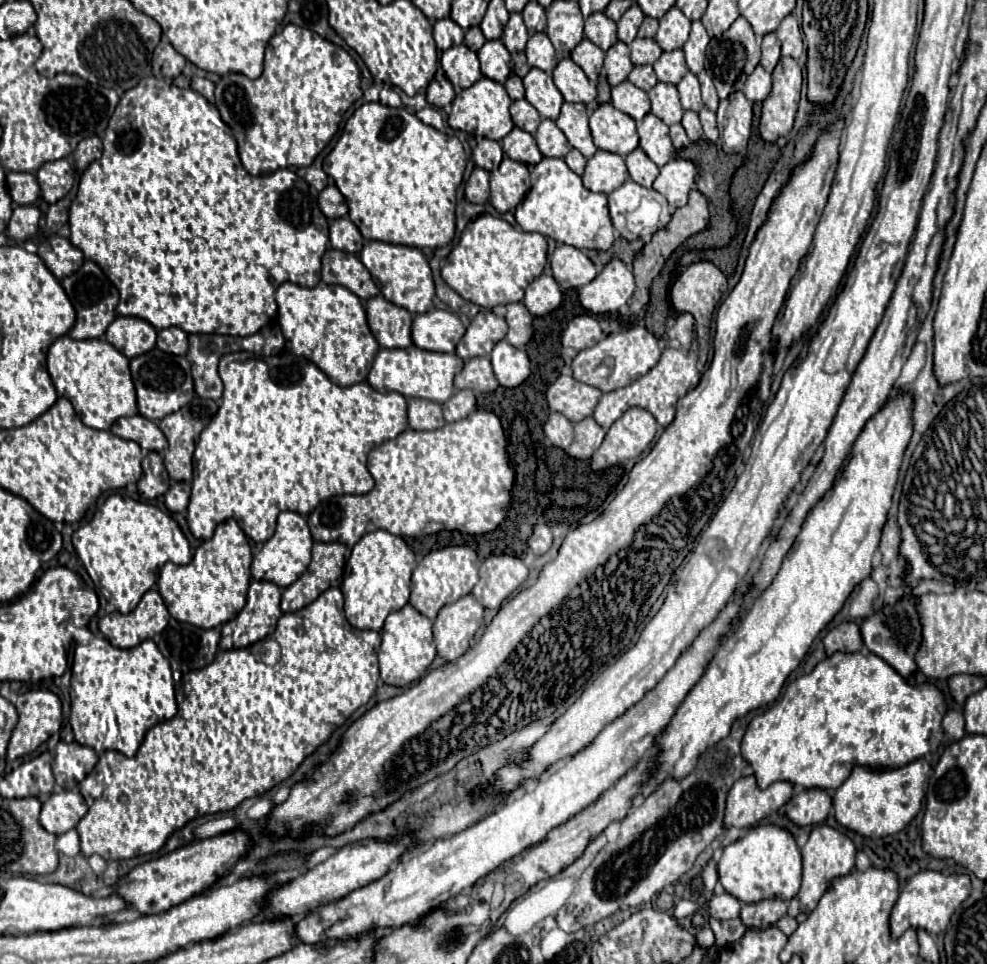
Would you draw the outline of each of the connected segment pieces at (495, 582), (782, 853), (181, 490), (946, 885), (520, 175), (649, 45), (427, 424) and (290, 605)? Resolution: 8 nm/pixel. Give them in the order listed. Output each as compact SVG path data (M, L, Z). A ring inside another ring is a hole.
M489 556L479 568L479 576L473 596L485 608L497 610L527 580L527 566L515 556Z
M777 826L751 828L743 838L723 848L721 860L717 862L719 884L727 894L735 896L745 904L757 904L761 900L791 900L801 888L801 858L793 836Z
M173 482L165 494L165 506L169 512L185 512L191 496L189 482Z
M923 870L923 872L915 874L913 878L907 880L907 884L903 886L903 890L891 910L891 918L889 918L891 938L897 940L909 928L927 930L931 936L945 932L951 916L967 900L969 892L971 892L971 882L969 882L969 876L965 876L965 874L943 876L941 872L933 872L933 870Z
M503 158L499 168L490 173L489 201L499 214L513 212L529 190L529 170L525 164Z
M637 38L633 40L631 44L631 62L635 66L641 66L641 64L653 64L659 56L661 56L661 48L655 40L649 40L649 38Z
M411 398L407 414L409 414L409 426L413 430L437 430L445 424L441 406L431 400Z
M315 542L313 560L297 582L287 586L281 596L283 612L299 612L309 606L327 588L341 588L343 568L347 562L347 546L339 542Z

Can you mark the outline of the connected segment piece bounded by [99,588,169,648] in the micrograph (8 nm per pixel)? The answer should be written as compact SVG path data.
M153 588L149 590L131 614L107 614L99 620L99 630L117 648L135 648L137 644L153 638L169 624L169 612Z

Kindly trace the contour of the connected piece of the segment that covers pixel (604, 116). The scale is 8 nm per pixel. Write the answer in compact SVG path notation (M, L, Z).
M601 104L591 114L589 128L597 148L615 152L619 156L627 156L639 144L635 120L613 108L613 104Z

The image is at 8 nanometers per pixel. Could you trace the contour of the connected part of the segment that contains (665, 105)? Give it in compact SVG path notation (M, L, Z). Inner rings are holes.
M655 84L649 90L649 100L651 100L651 114L663 120L667 126L677 124L683 118L683 106L679 102L677 88L673 84Z

